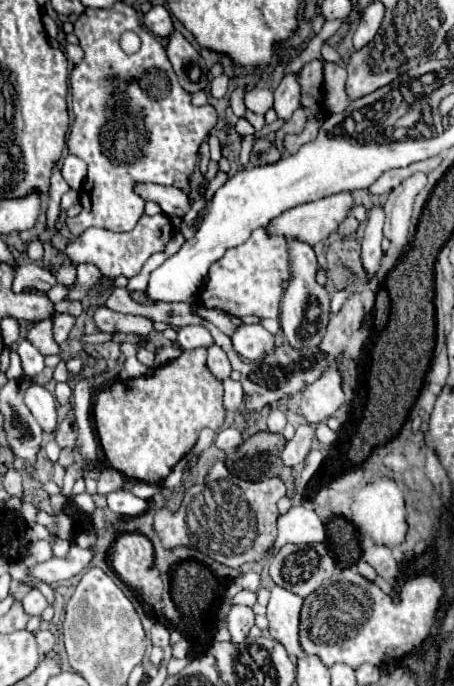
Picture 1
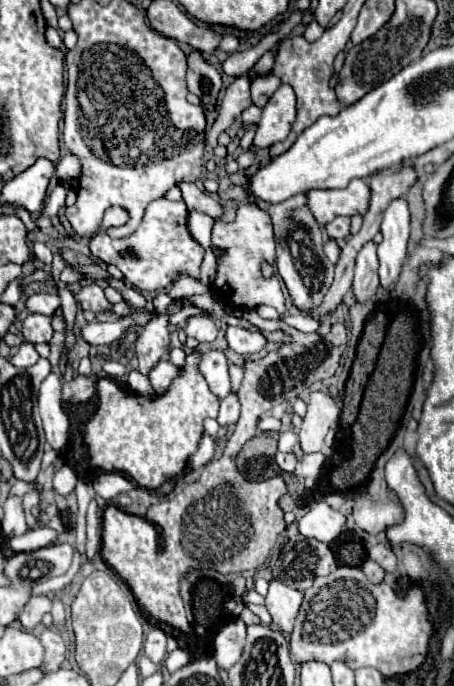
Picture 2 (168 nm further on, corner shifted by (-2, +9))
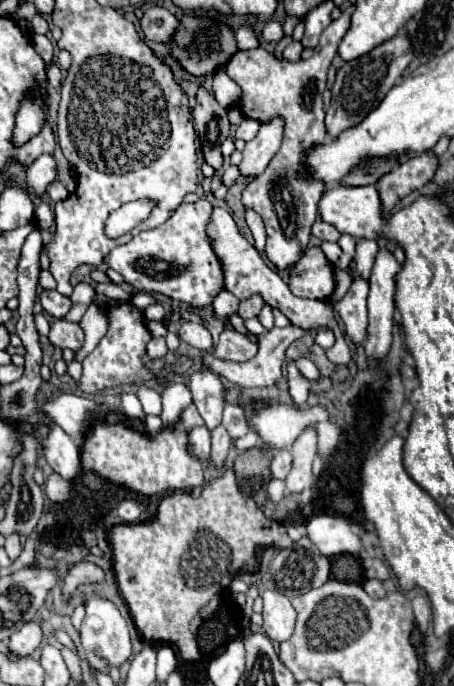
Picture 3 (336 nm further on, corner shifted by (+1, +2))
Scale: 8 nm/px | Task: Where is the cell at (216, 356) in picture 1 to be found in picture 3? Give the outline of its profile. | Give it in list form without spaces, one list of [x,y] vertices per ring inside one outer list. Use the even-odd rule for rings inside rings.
[[[207,369],[195,371],[189,379],[189,389],[193,393],[193,401],[209,429],[213,429],[221,423],[221,413],[225,407],[223,387],[225,385],[223,385],[221,377]]]

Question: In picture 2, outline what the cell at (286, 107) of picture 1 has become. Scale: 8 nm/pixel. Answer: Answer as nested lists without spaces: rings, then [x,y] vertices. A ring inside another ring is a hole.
[[[282,84],[266,108],[262,110],[262,118],[258,122],[258,130],[254,136],[254,148],[270,148],[276,142],[282,142],[294,124],[296,118],[296,96],[288,84]]]

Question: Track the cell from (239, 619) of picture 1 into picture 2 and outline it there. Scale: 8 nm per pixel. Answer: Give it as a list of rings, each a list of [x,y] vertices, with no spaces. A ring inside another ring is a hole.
[[[240,618],[226,624],[226,628],[222,628],[214,638],[216,666],[220,670],[232,668],[242,656],[244,642],[246,642],[246,624]]]

